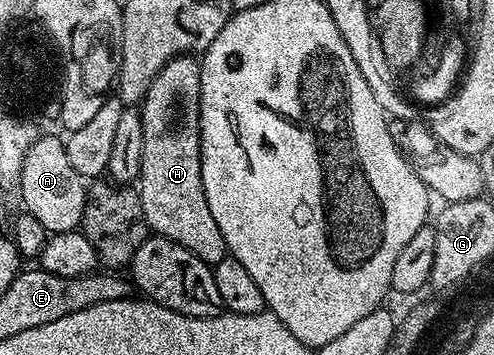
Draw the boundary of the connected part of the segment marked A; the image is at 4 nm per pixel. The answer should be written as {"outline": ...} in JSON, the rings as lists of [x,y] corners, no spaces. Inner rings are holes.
{"outline":[[[39,138],[24,153],[24,161],[20,169],[20,177],[16,191],[22,194],[24,211],[36,217],[48,233],[59,235],[65,231],[73,231],[82,222],[82,213],[88,194],[84,176],[76,173],[68,161],[65,142],[54,139]]]}

